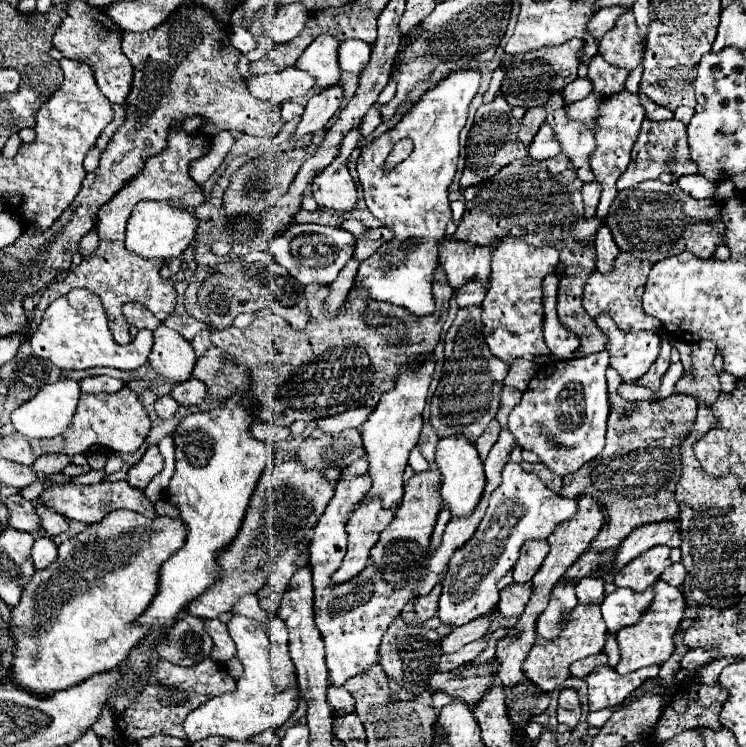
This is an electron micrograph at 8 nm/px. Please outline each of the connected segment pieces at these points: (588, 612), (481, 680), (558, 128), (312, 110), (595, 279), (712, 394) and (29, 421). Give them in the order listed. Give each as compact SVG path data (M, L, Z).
M578 604L570 614L570 622L566 622L566 628L560 632L560 636L556 640L550 640L550 642L542 640L542 638L536 640L534 648L530 650L528 658L524 660L524 672L544 692L552 692L554 688L560 688L564 684L564 680L570 676L568 666L572 662L602 650L604 638L606 638L606 624L600 614L600 604Z
M480 664L472 670L466 670L462 676L454 676L450 672L436 672L430 680L430 686L434 690L450 694L452 698L460 698L466 704L476 704L490 682L488 676L488 664Z
M554 110L546 116L546 122L552 126L556 140L560 142L562 152L570 158L576 168L576 174L582 182L592 182L594 174L590 172L588 158L594 152L594 134L584 128L580 122L572 122L566 118L564 110Z
M332 86L326 88L322 92L318 92L316 96L312 96L304 108L302 120L296 128L296 132L292 134L290 142L298 142L302 136L312 134L316 130L322 130L326 126L326 122L334 116L334 112L338 110L342 102L342 88L340 86Z
M622 252L616 262L614 262L614 268L610 274L600 274L600 272L594 272L586 286L584 286L584 308L586 312L596 318L600 312L608 312L614 322L618 324L620 330L624 332L638 332L638 330L652 330L652 332L658 332L662 328L660 320L648 316L644 310L642 310L642 292L644 292L644 284L646 284L646 278L648 278L648 272L650 272L650 262L648 260L640 260L636 256L630 256L626 252Z
M702 340L702 344L696 344L690 354L690 372L682 372L676 392L678 394L690 394L696 398L698 404L714 404L714 400L720 396L720 382L718 374L712 366L712 360L716 356L716 346L708 340Z
M58 380L54 384L42 386L40 392L32 400L28 400L26 404L22 404L22 408L16 408L12 412L10 420L16 428L16 432L20 432L22 436L58 438L62 432L66 432L66 428L72 422L78 398L80 398L80 386L76 380Z

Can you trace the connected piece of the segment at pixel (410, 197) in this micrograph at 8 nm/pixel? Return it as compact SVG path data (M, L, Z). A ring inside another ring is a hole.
M476 70L452 72L444 82L440 82L436 88L424 94L424 98L392 130L362 146L358 156L358 178L364 186L366 206L378 220L382 220L382 224L394 234L394 238L382 244L368 260L360 262L352 288L366 290L368 296L374 300L386 300L396 306L404 306L418 316L430 314L434 310L432 272L438 262L438 244L446 238L446 228L452 222L452 210L448 204L448 186L456 174L458 134L466 124L468 104L474 98L474 94L476 94ZM402 138L412 140L414 152L410 152L410 156L402 164L386 168L386 158L390 156L390 150Z

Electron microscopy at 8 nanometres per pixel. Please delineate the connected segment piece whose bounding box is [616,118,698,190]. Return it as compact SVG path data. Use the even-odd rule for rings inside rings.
M644 120L638 140L632 148L632 160L626 168L626 172L618 178L618 190L632 188L634 184L640 184L644 180L662 180L662 182L674 182L684 174L696 174L698 168L692 162L688 154L688 136L686 126L678 120L664 120L664 122L652 122Z

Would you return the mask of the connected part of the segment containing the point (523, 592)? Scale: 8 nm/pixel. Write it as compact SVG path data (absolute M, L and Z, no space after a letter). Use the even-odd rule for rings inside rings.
M530 582L528 584L510 584L508 588L500 590L500 602L498 612L504 618L520 616L524 612L524 606L530 598Z

